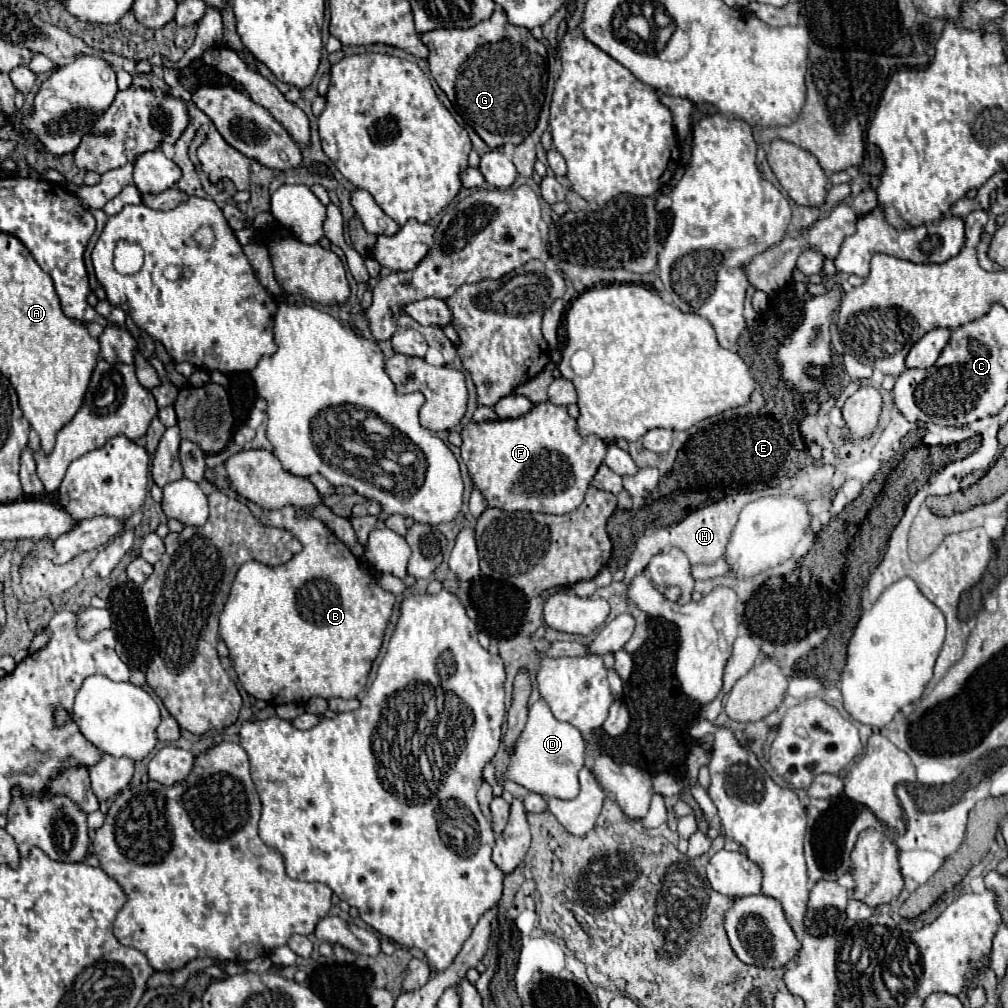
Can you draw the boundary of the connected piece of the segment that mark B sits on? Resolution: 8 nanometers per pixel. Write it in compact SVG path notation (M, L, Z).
M287 505L283 509L263 511L261 523L267 523L267 525L279 527L279 529L287 529L289 533L293 533L301 541L303 549L301 549L301 553L297 557L293 557L291 561L287 561L287 563L283 563L279 567L267 567L263 563L253 563L251 561L251 563L241 565L241 569L235 575L229 599L227 599L225 609L221 613L221 619L219 619L219 633L221 633L223 641L229 647L229 657L233 661L233 667L235 667L235 673L237 673L241 685L245 687L245 691L249 695L253 695L257 699L263 699L267 703L273 703L273 705L281 705L281 703L301 703L301 705L305 705L313 697L323 697L323 699L331 699L331 697L353 699L353 697L357 697L357 693L367 683L367 677L369 677L369 671L371 671L371 665L373 665L375 657L379 655L379 649L381 649L381 643L383 643L383 635L385 635L387 623L389 623L393 607L395 607L395 595L385 591L379 585L379 579L375 575L369 575L365 565L351 553L351 549L347 545L343 545L319 519L313 519L313 517L297 519L295 517L295 509L291 505Z

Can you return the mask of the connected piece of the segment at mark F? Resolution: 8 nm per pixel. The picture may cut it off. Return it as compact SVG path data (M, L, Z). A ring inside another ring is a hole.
M543 401L517 419L467 423L461 457L473 483L487 497L489 507L503 511L539 511L565 515L575 511L607 455L607 445L597 435L581 435L567 407Z

